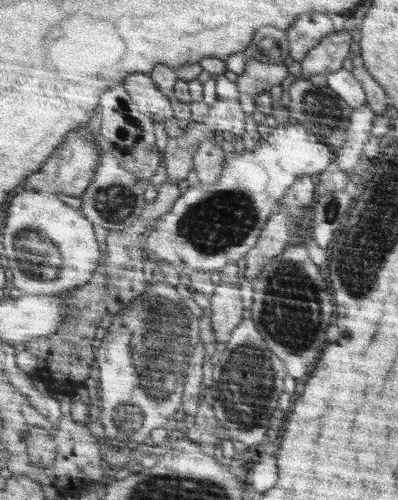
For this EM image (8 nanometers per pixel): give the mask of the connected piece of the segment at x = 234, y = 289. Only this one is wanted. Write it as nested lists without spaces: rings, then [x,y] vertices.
[[[222,281],[215,286],[211,304],[207,314],[215,332],[215,340],[219,347],[226,345],[232,332],[239,326],[243,319],[245,307],[241,304],[242,282]]]

